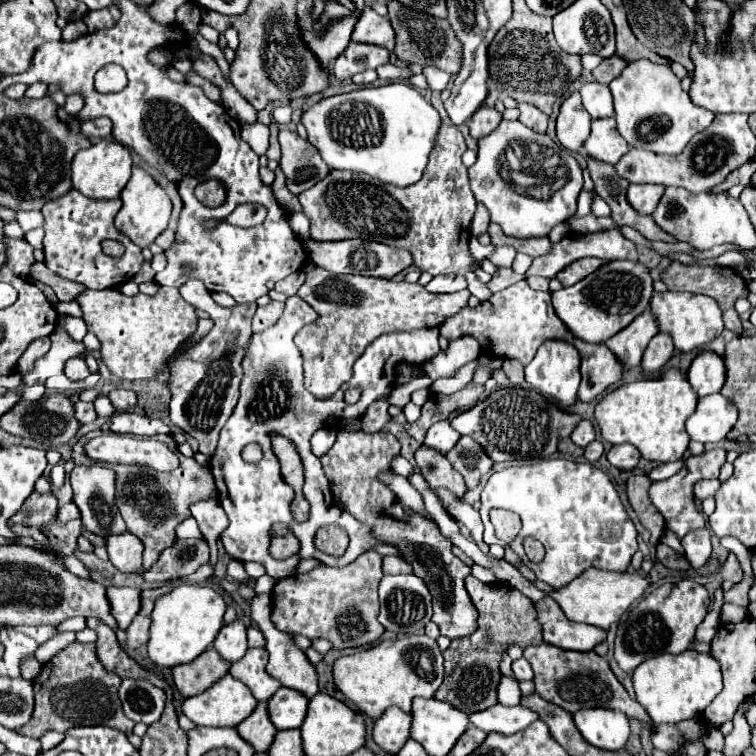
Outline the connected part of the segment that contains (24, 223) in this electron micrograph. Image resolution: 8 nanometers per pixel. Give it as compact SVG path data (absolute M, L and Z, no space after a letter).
M19 211L17 213L17 223L27 233L27 231L43 225L43 215L39 211Z

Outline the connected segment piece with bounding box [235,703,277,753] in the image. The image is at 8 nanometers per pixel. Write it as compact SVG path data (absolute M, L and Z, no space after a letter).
M259 703L255 707L255 711L243 723L239 723L239 727L235 727L235 729L241 739L251 743L255 753L267 751L277 733L275 725L267 717L267 703Z

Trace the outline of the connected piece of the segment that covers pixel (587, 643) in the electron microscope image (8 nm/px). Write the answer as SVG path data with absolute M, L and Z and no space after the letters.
M551 597L537 601L535 611L537 611L537 619L543 627L545 643L551 643L561 649L591 651L597 643L601 643L605 639L605 631L599 631L599 627L569 621L565 617L563 609Z

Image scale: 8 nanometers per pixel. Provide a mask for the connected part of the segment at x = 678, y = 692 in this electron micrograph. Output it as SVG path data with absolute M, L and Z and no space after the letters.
M687 649L679 655L657 655L641 663L633 671L633 687L637 701L651 715L653 723L679 723L683 719L701 717L703 709L717 697L721 691L721 669L719 663L709 653L697 653Z

